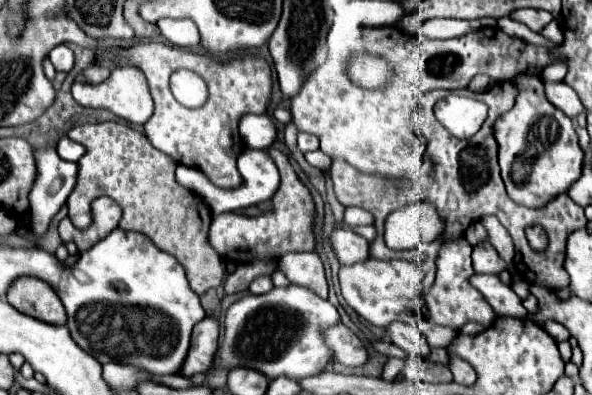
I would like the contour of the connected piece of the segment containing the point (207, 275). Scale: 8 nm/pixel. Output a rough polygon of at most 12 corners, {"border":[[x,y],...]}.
{"border":[[113,121],[67,135],[87,147],[67,199],[77,229],[107,195],[119,227],[185,267],[199,295],[223,283],[211,211],[177,163]]}

